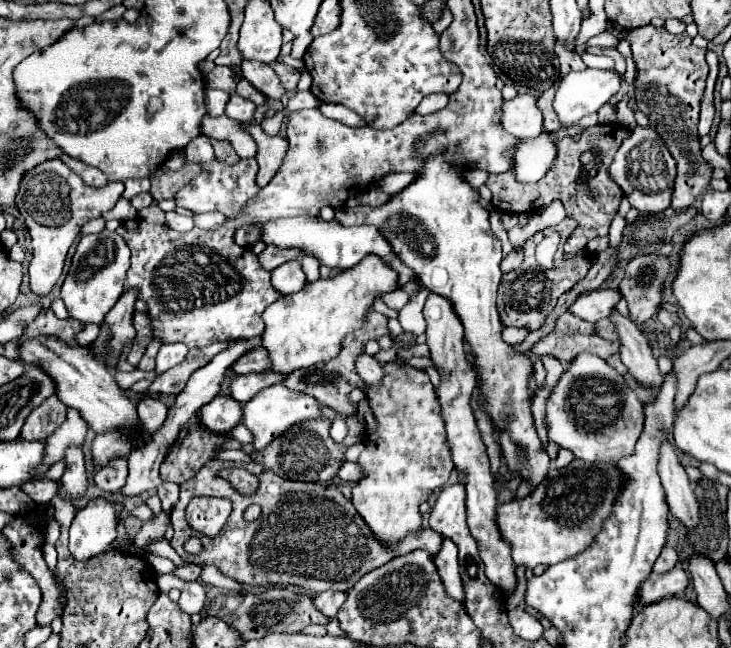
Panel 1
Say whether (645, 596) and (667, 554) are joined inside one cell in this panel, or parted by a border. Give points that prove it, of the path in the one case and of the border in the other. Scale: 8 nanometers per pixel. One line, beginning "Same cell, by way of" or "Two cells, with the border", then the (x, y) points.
Two cells, with the border (652, 571), (658, 573), (665, 573), (671, 571), (676, 565), (679, 564)

